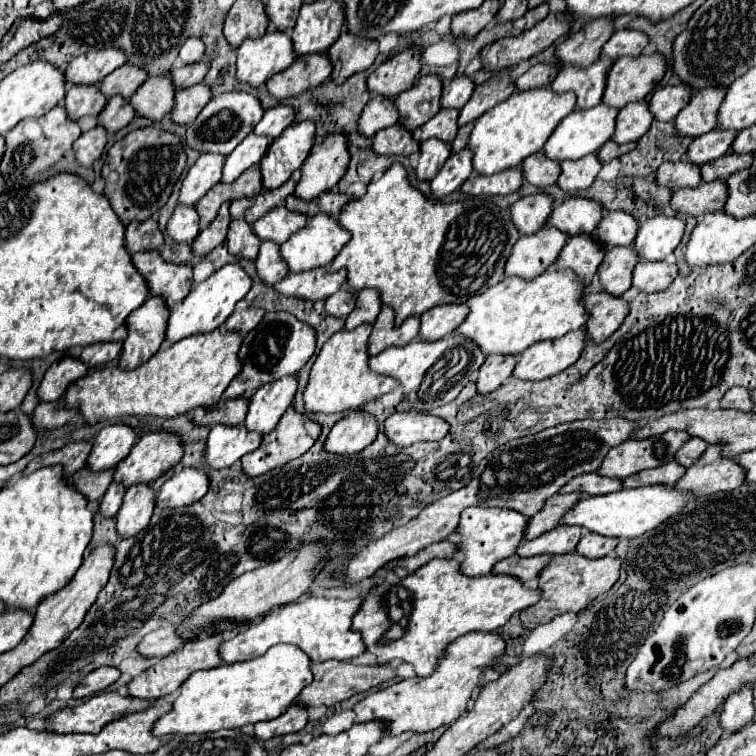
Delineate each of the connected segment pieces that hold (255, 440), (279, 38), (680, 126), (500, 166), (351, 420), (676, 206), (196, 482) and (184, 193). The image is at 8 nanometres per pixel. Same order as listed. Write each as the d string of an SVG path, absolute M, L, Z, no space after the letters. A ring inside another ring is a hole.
M214 425L206 439L204 467L208 469L228 469L240 461L246 453L254 451L262 441L260 433L246 431L244 425L224 427Z
M268 31L264 37L248 39L238 47L236 81L258 87L292 63L294 49L290 35L284 31Z
M702 89L692 95L690 103L678 113L674 125L682 137L698 137L716 127L716 113L726 89Z
M530 89L514 91L506 101L486 111L480 119L474 121L474 129L468 141L472 149L472 167L478 175L494 175L504 169L518 167L526 157L542 149L554 127L574 111L576 97L574 93L556 95L550 89Z
M352 411L332 427L324 443L324 451L334 455L360 453L360 449L364 449L376 439L376 433L378 433L378 423L372 415L362 411Z
M712 181L700 183L694 189L678 189L672 193L670 207L680 215L700 217L704 213L714 213L714 209L724 209L726 205L726 183Z
M182 469L174 473L156 497L156 509L178 509L200 501L208 491L204 469Z
M212 153L200 155L182 181L178 203L196 205L198 199L202 199L220 181L222 163L224 163L222 155L212 155Z

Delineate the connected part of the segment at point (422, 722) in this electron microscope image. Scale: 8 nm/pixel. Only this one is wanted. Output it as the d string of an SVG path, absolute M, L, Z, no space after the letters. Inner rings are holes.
M476 631L476 633L466 633L458 637L448 649L446 657L440 661L438 669L430 677L410 677L404 681L398 681L382 691L370 693L366 699L354 705L356 713L356 723L372 721L372 719L382 719L388 721L390 735L402 733L402 731L432 731L442 725L450 725L460 717L460 711L466 709L468 701L472 699L474 689L480 683L482 673L492 667L498 657L506 653L506 639L492 631Z

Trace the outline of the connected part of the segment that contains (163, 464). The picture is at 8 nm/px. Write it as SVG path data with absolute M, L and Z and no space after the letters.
M146 433L130 451L130 455L126 459L122 459L116 469L114 469L114 481L116 483L124 483L124 487L132 487L132 485L150 485L154 483L160 475L164 475L168 469L172 469L180 457L182 457L182 445L178 441L176 435L170 433Z

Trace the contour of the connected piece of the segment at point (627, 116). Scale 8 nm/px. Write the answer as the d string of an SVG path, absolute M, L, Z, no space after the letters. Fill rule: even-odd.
M646 101L630 103L618 111L616 131L612 135L612 141L616 141L616 145L638 141L650 129L650 123L652 115L648 111L648 103Z

